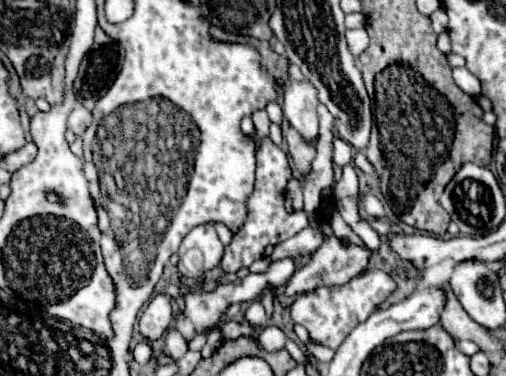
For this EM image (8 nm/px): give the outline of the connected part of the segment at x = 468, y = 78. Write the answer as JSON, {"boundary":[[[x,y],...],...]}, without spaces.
{"boundary":[[[460,67],[460,69],[454,69],[452,71],[452,75],[454,75],[454,81],[456,81],[456,85],[462,89],[462,91],[466,91],[468,95],[472,95],[472,97],[478,97],[480,93],[482,93],[482,87],[480,87],[480,81],[478,81],[478,77],[476,75],[472,75],[466,67]]]}

